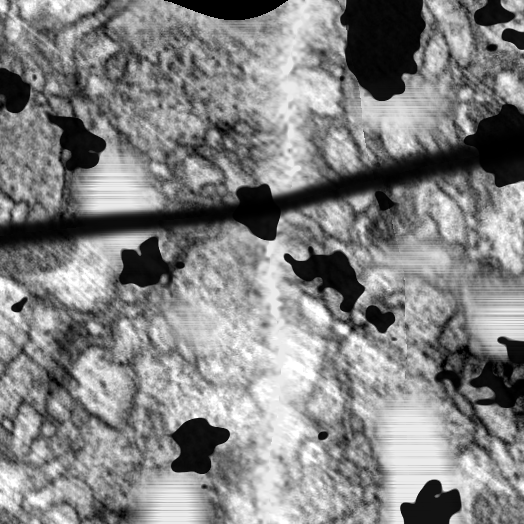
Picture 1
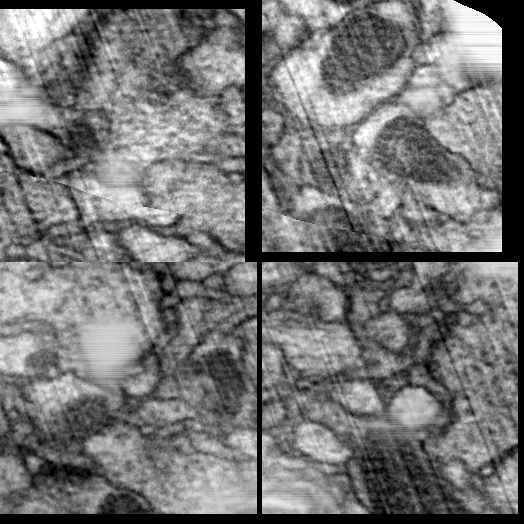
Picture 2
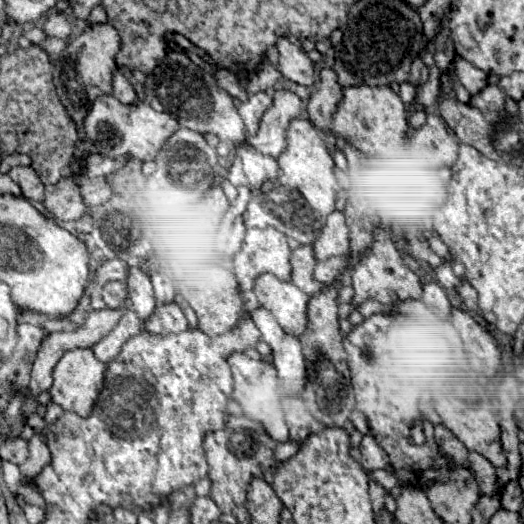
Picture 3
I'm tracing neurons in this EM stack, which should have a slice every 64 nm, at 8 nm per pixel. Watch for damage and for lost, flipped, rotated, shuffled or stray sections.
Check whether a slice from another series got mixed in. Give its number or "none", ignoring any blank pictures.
none

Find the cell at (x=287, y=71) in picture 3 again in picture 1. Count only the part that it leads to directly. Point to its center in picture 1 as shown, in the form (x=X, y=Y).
(x=318, y=92)

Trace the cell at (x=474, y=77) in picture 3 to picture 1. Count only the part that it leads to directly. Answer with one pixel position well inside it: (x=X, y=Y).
(x=508, y=85)

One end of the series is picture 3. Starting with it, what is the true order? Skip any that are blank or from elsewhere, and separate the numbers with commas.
3, 2, 1

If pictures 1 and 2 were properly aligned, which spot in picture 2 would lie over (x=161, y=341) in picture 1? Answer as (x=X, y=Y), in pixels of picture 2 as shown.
(x=217, y=141)

